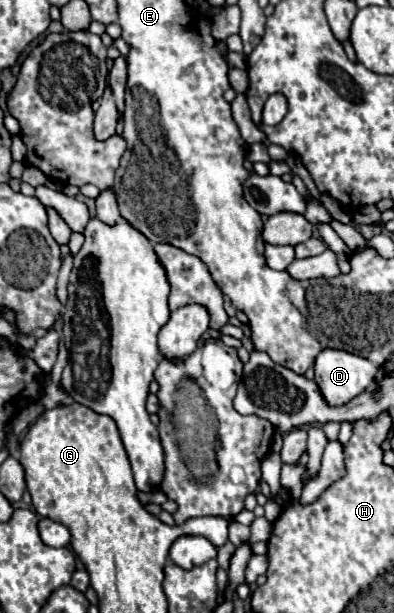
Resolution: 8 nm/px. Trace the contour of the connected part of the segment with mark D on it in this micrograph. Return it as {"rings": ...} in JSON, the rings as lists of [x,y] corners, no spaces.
{"rings":[[[324,349],[314,363],[314,381],[326,403],[340,407],[364,393],[374,381],[376,371],[378,367],[364,357],[338,349]]]}

